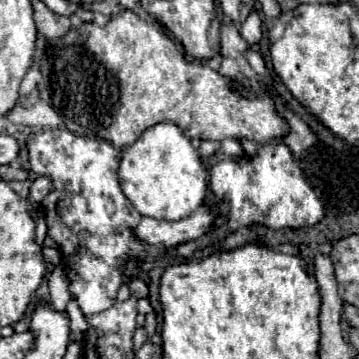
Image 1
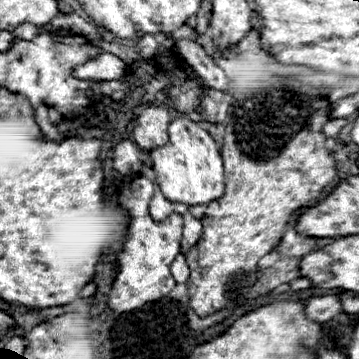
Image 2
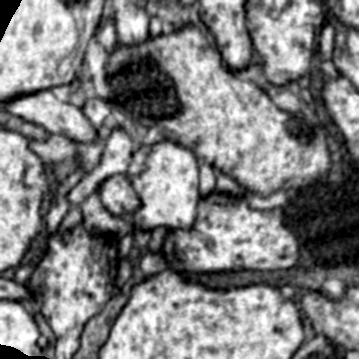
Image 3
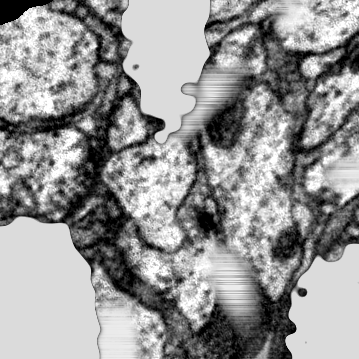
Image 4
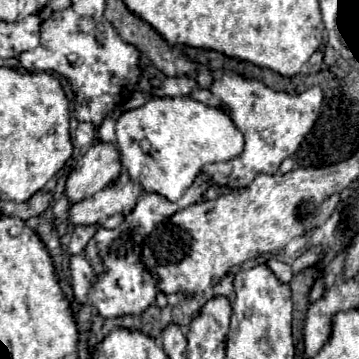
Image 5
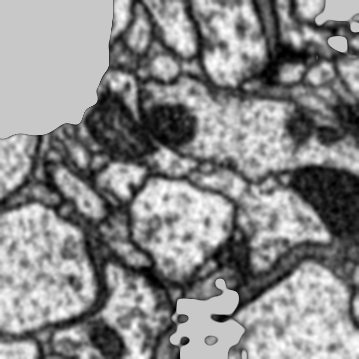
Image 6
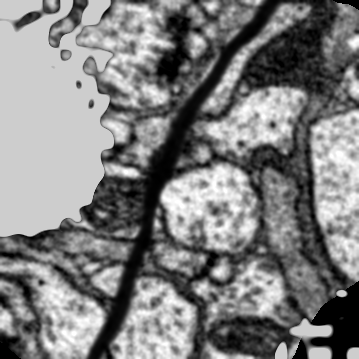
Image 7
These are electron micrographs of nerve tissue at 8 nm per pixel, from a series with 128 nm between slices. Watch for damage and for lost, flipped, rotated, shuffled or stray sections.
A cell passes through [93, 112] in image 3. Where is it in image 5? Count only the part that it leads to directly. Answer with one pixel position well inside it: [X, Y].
[82, 275]

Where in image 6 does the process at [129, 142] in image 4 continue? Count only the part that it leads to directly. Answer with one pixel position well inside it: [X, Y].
[88, 203]

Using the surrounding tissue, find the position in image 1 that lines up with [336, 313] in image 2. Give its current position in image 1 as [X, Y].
[282, 1]

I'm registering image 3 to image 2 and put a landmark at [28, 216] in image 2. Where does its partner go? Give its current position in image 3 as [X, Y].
[184, 331]

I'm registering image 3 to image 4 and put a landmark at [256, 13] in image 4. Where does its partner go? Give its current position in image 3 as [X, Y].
[112, 6]

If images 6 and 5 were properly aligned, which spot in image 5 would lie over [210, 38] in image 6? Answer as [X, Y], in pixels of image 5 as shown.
[236, 311]

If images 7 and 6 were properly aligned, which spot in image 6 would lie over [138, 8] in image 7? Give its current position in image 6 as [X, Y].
[282, 26]

